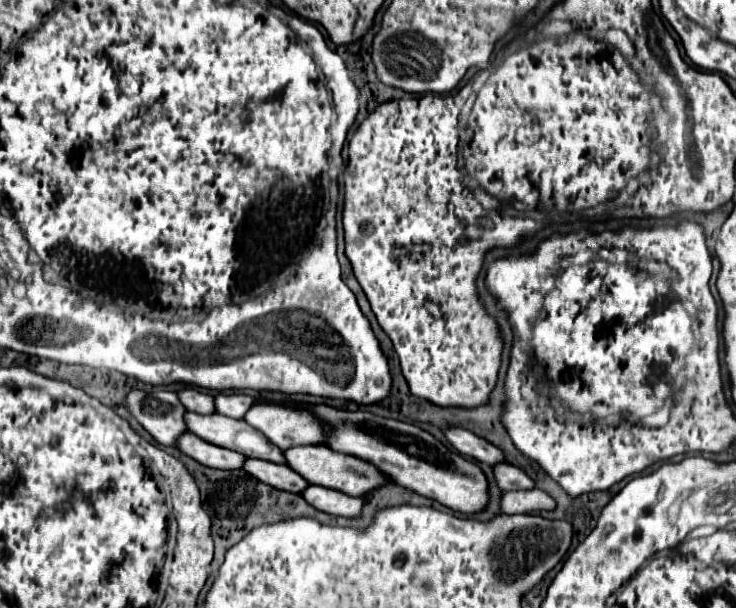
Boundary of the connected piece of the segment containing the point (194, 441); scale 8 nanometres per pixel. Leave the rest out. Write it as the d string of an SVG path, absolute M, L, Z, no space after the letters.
M188 431L178 437L176 449L180 449L184 455L196 459L198 463L204 463L206 467L214 467L214 469L240 469L242 461L246 459L244 455L240 455L236 451L216 447Z

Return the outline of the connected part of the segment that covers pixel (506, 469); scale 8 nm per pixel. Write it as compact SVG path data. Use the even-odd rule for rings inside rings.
M498 463L492 467L494 469L494 479L496 485L502 491L512 491L512 489L532 489L534 481L518 467L510 465L510 463Z

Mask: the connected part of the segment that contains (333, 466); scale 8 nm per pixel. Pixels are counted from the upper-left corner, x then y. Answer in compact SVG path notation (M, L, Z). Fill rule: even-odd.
M324 445L290 447L290 449L284 451L284 457L286 457L286 465L292 467L298 475L302 475L310 485L322 485L322 487L336 489L336 491L342 491L342 493L352 495L352 497L362 497L364 493L368 493L368 491L372 491L372 489L376 489L376 487L380 487L388 481L368 461L336 453L336 451L332 451L330 447L324 447Z

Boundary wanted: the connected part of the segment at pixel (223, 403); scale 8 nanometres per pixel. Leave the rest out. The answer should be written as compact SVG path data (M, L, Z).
M218 393L214 397L214 405L216 405L216 413L222 413L226 417L234 417L234 419L242 419L244 411L248 411L248 407L254 405L254 397L244 395L244 393Z

